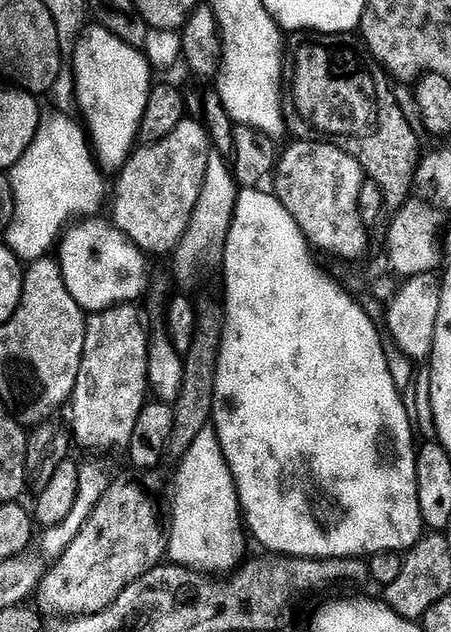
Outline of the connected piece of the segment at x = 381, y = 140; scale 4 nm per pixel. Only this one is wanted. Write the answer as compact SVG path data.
M386 74L375 76L373 82L373 94L376 99L375 122L370 131L358 141L360 144L357 159L363 168L364 177L381 186L387 212L394 214L412 199L413 177L419 169L421 151L419 152L419 136L415 133L416 125L413 120L411 125L410 118L403 113L402 106L395 101L395 92L391 89L391 84L393 85L392 77Z

